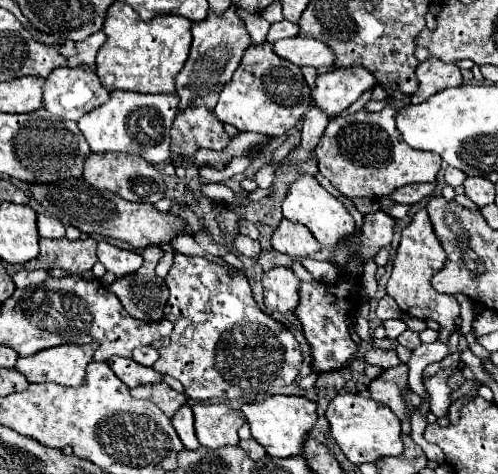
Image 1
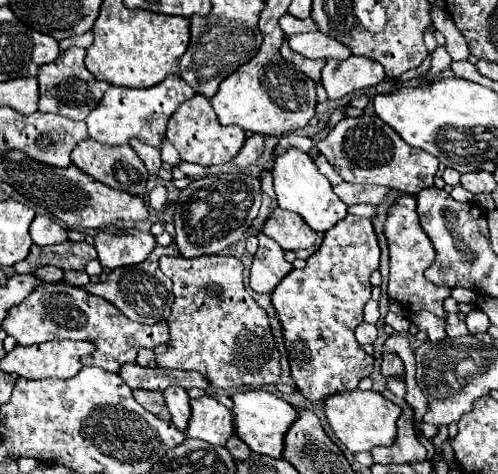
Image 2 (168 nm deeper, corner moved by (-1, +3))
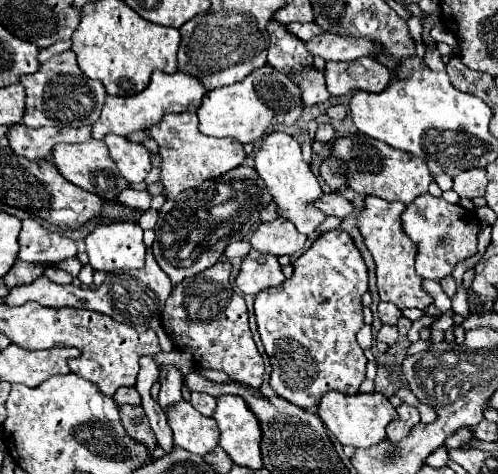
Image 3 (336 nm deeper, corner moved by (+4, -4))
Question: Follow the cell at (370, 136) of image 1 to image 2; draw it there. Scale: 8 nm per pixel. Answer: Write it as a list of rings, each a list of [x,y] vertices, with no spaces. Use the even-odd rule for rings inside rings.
[[[369,114],[343,118],[327,134],[327,138],[317,142],[317,150],[327,156],[327,160],[335,166],[337,174],[345,182],[377,184],[405,194],[417,194],[423,188],[433,186],[433,178],[439,166],[435,156],[427,156],[427,152],[411,148],[393,128],[383,124],[383,120],[379,120],[377,116]]]

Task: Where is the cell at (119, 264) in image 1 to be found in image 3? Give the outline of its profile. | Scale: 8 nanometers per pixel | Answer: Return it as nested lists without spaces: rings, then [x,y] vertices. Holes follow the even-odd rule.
[[[138,223],[98,225],[86,239],[86,253],[96,271],[138,269],[146,259],[142,227]]]

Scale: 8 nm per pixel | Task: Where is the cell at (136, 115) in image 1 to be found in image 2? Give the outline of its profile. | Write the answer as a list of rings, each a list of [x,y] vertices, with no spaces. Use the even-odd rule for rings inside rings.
[[[167,76],[163,82],[151,88],[121,88],[111,86],[99,106],[87,116],[87,128],[89,136],[99,140],[101,144],[127,144],[131,136],[139,136],[139,140],[147,140],[147,144],[155,144],[155,148],[161,148],[161,136],[165,134],[167,120],[171,114],[185,102],[195,96],[195,90],[189,88],[189,84],[179,76]]]

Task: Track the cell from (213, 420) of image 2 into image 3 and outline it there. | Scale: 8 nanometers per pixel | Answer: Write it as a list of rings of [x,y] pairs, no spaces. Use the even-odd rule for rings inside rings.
[[[180,401],[166,411],[174,431],[174,445],[196,455],[206,455],[218,445],[218,423],[198,413],[188,401]]]

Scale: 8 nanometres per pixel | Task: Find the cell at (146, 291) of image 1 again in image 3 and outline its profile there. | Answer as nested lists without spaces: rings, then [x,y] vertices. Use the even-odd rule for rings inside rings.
[[[148,253],[146,265],[138,271],[110,271],[106,275],[106,281],[98,289],[90,287],[76,287],[76,285],[56,285],[46,277],[38,277],[30,285],[12,287],[10,293],[4,297],[6,305],[24,305],[28,301],[36,301],[44,307],[82,307],[92,309],[104,315],[110,315],[114,321],[134,327],[138,333],[144,333],[148,329],[154,329],[160,337],[166,337],[160,325],[160,315],[164,311],[164,303],[170,295],[172,283],[170,277],[158,267],[154,255]]]

